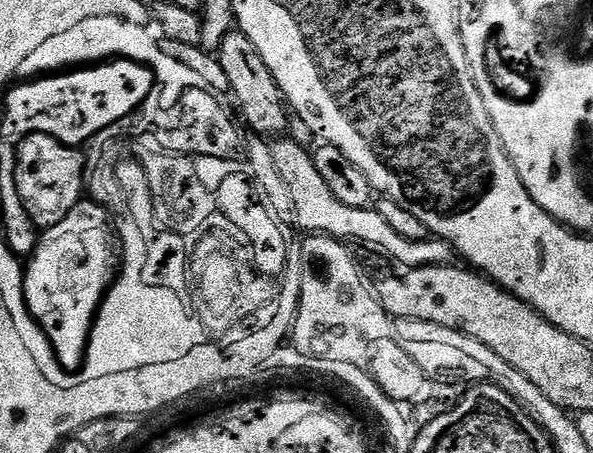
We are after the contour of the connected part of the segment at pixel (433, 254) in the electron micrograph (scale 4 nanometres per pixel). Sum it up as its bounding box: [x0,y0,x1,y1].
[271,136,453,268]

